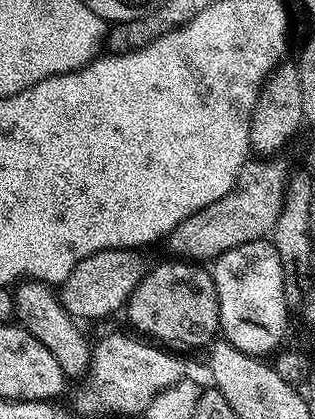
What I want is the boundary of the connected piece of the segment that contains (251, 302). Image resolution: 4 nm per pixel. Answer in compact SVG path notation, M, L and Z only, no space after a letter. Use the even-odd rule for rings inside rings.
M267 239L249 241L245 245L237 245L237 249L229 249L229 253L219 256L213 263L215 288L219 298L219 329L222 338L247 355L267 357L270 351L280 350L279 342L287 331L287 310L289 304L285 297L285 277L283 262L277 249Z

